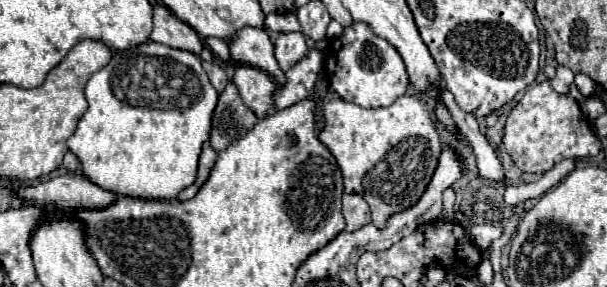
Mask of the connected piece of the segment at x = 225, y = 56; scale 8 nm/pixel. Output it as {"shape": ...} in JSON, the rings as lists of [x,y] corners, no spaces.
{"shape":[[[207,38],[205,44],[207,44],[207,46],[213,50],[213,54],[219,56],[223,62],[229,60],[229,50],[227,50],[227,44],[225,44],[223,40],[219,40],[219,38]]]}

